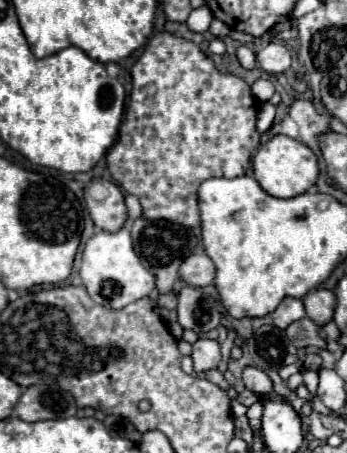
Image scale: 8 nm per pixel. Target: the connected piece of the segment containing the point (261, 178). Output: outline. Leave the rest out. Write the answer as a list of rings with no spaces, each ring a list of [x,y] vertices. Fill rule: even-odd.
[[[298,125],[298,141],[292,137],[286,137],[286,135],[274,135],[264,145],[260,145],[260,149],[252,157],[254,177],[262,185],[262,189],[272,197],[290,199],[290,197],[302,195],[318,179],[318,173],[320,173],[318,157],[314,155],[314,151],[308,145],[304,145],[300,141],[299,129],[300,125]]]

